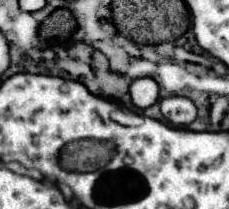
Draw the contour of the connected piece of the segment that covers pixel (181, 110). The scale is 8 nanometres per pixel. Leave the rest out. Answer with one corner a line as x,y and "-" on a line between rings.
168,96
160,100
160,110
172,126
188,126
196,118
196,106
184,96

